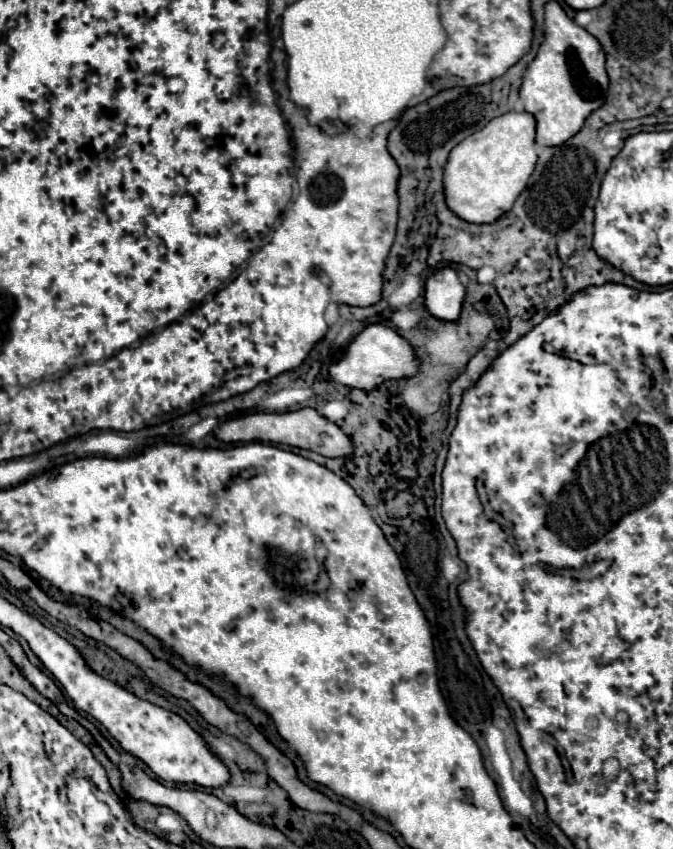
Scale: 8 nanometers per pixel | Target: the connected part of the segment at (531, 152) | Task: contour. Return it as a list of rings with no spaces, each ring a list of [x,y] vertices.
[[[527,112],[497,116],[451,150],[443,168],[445,204],[453,214],[467,222],[495,222],[511,210],[517,196],[525,190],[535,162],[535,118]]]

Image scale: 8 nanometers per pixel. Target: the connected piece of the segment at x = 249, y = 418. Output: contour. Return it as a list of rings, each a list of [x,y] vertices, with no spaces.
[[[301,408],[295,412],[283,412],[283,414],[247,414],[241,418],[233,418],[221,424],[217,438],[233,444],[233,442],[275,442],[275,444],[287,444],[297,448],[307,448],[313,452],[319,452],[323,456],[335,458],[335,456],[351,456],[351,440],[343,434],[343,430],[329,422],[327,418],[319,416],[313,408]]]

